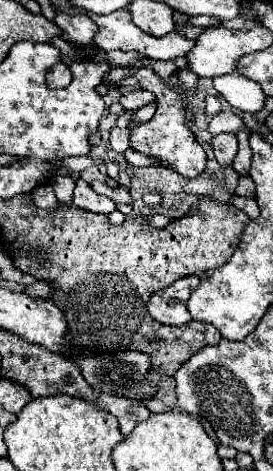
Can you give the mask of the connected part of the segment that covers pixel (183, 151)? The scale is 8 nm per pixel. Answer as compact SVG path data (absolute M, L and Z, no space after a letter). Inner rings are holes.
M116 67L107 73L105 83L117 85L131 75L138 79L142 89L148 89L148 91L152 91L156 95L156 113L148 123L132 127L132 131L130 131L130 147L134 151L144 153L144 155L158 159L162 158L168 167L176 169L186 179L198 177L206 167L207 156L201 145L194 139L194 133L190 131L190 127L186 125L186 109L188 109L186 95L182 91L170 87L168 83L164 83L152 69L146 69L146 67L137 70L128 67Z

